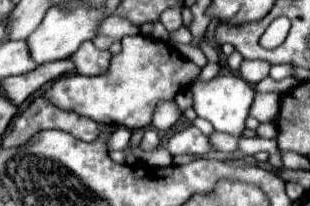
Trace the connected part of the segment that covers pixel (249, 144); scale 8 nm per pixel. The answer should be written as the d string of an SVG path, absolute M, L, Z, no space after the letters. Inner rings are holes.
M240 138L240 144L238 144L238 150L244 152L244 154L256 154L260 150L266 150L270 154L270 160L274 166L282 166L282 158L278 154L278 148L276 148L276 140L266 140L266 138Z

